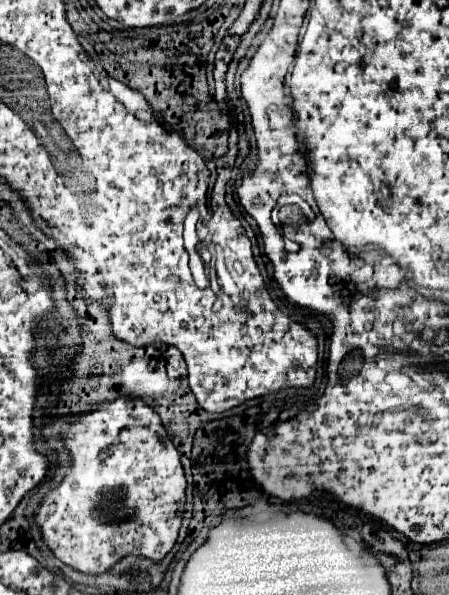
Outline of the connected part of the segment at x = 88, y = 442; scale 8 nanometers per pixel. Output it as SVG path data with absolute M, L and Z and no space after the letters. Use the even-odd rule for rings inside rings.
M123 395L106 407L94 409L92 417L82 417L74 427L70 427L64 433L64 445L72 453L72 469L64 481L44 497L36 511L36 523L54 555L62 563L92 575L108 571L120 557L128 553L160 561L172 549L178 537L186 503L186 479L180 455L168 439L159 415L144 405L141 399L130 400L130 396ZM110 489L118 489L122 493L122 501L116 507L116 513L126 515L122 523L100 521L100 511L106 507Z

